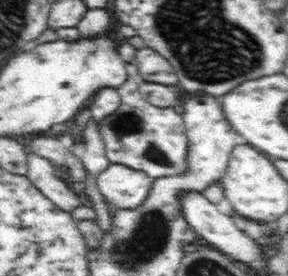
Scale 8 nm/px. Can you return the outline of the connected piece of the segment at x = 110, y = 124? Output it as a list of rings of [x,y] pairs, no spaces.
[[[126,63],[127,70],[124,84],[117,88],[121,98],[121,105],[112,115],[98,123],[101,135],[106,143],[106,156],[111,163],[128,165],[132,169],[143,171],[153,179],[176,176],[187,166],[187,136],[181,113],[162,110],[144,100],[140,94],[139,81],[130,79],[140,78],[138,69]]]

